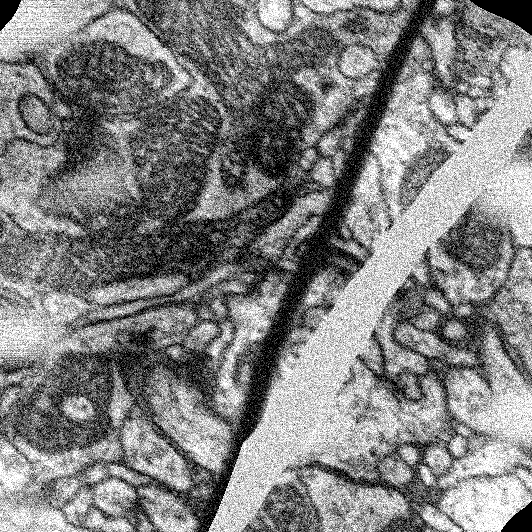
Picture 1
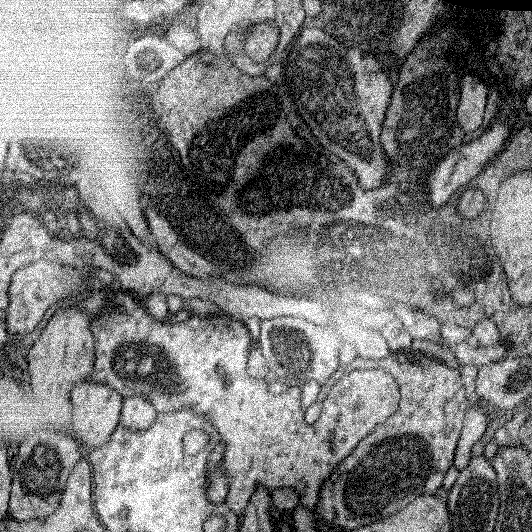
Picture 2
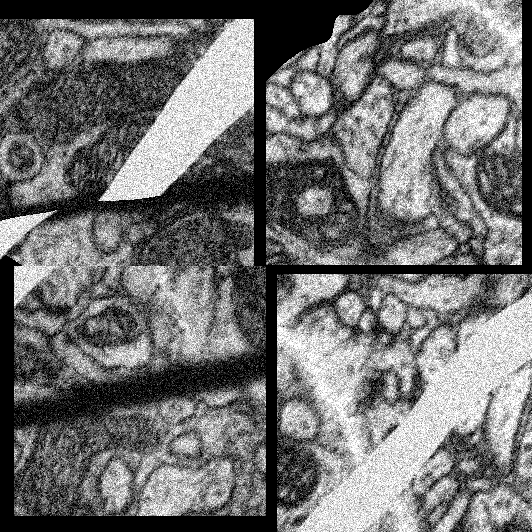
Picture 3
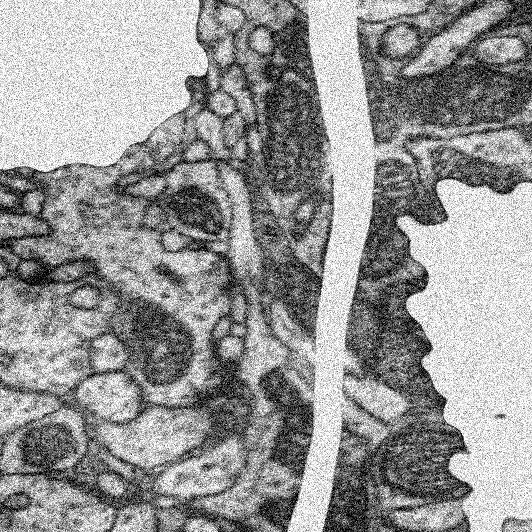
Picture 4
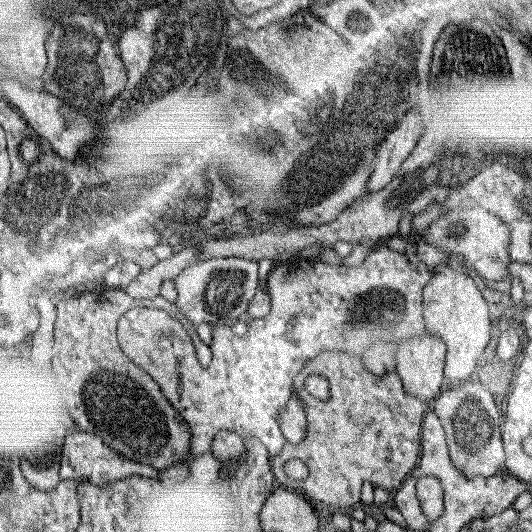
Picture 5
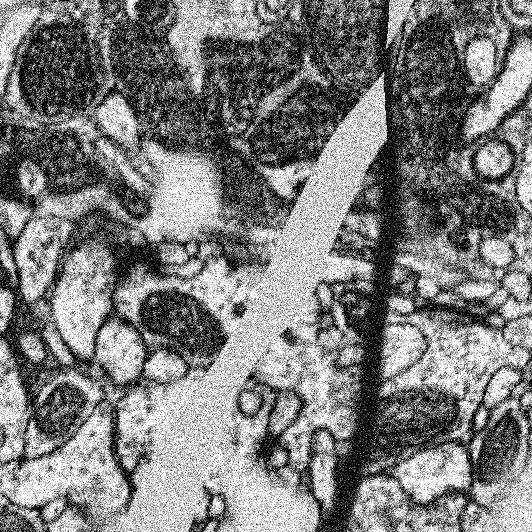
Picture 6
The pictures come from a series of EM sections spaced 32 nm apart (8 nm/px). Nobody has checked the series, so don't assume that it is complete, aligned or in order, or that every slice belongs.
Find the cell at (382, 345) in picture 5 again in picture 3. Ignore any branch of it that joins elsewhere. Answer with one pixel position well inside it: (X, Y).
(296, 418)

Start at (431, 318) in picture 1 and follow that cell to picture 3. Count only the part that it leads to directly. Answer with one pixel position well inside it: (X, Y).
(445, 488)

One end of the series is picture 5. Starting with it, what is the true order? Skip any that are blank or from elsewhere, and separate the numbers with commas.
5, 2, 4, 6, 1, 3

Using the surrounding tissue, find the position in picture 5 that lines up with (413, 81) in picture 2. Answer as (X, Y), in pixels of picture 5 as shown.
(92, 31)

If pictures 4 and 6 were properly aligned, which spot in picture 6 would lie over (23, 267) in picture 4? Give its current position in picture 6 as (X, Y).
(281, 459)

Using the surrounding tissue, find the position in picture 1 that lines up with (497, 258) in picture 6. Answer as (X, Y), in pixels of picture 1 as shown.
(362, 64)

